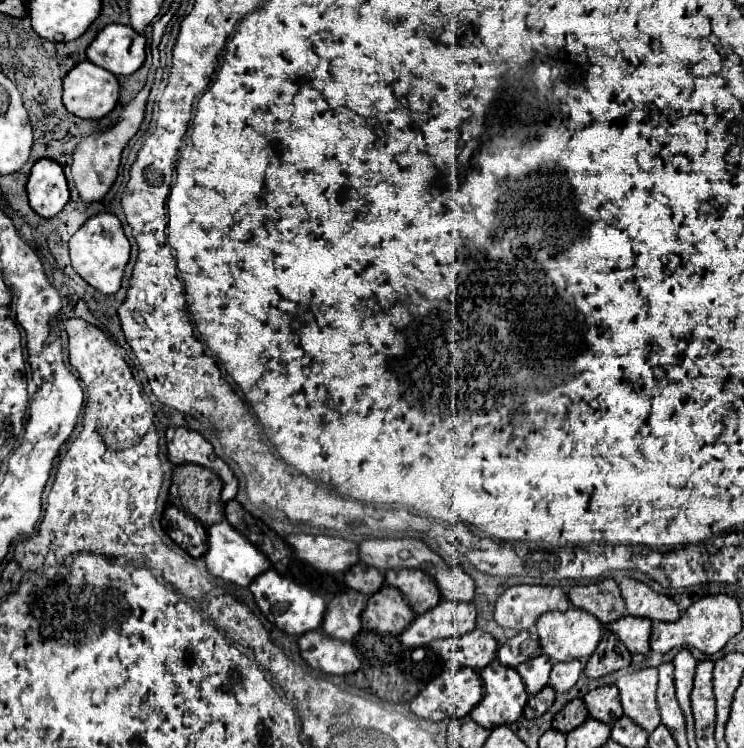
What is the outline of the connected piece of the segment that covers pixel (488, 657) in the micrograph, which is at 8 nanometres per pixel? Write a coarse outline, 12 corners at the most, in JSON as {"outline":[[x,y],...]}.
{"outline":[[475,628],[449,640],[445,666],[483,670],[497,656],[491,634]]}

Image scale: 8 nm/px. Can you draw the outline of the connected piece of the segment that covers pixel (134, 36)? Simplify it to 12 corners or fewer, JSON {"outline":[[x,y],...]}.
{"outline":[[109,24],[87,58],[115,76],[129,76],[145,60],[145,36]]}

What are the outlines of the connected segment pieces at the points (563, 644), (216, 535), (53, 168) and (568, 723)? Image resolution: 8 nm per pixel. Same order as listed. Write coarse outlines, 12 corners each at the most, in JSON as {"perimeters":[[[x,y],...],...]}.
{"perimeters":[[[577,608],[537,620],[551,662],[595,652],[603,626]],[[231,524],[207,532],[207,570],[249,586],[269,560]],[[37,160],[27,196],[39,216],[51,218],[69,202],[63,168]],[[571,700],[553,720],[559,732],[571,732],[589,718],[583,700]]]}

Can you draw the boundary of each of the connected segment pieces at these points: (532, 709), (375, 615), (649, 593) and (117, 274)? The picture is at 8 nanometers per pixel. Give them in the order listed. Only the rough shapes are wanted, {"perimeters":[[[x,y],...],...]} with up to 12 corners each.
{"perimeters":[[[545,686],[527,700],[523,716],[537,718],[549,710],[555,690]],[[383,586],[361,616],[365,630],[399,636],[415,614],[401,592]],[[619,582],[625,612],[653,622],[679,620],[677,604],[647,584]],[[111,212],[69,240],[75,272],[103,294],[121,288],[129,240]]]}

